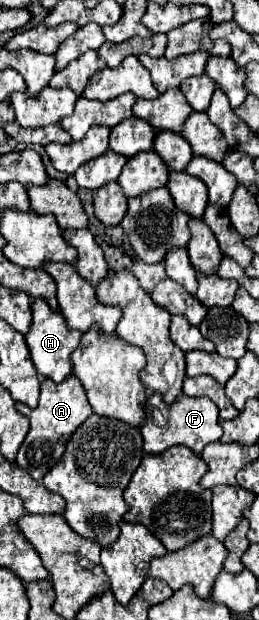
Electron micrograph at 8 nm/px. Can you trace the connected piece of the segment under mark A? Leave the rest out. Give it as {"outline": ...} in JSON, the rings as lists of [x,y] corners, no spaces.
{"outline":[[[74,375],[68,377],[66,381],[62,381],[60,385],[44,379],[42,387],[40,387],[38,407],[28,409],[26,405],[16,403],[16,411],[30,419],[30,431],[18,449],[16,465],[20,465],[24,471],[28,471],[36,481],[42,481],[44,473],[48,473],[48,469],[52,469],[52,465],[56,465],[56,461],[60,461],[60,457],[64,455],[64,445],[68,443],[68,437],[72,437],[72,433],[94,413],[86,399],[84,387],[80,385],[80,381]]]}

